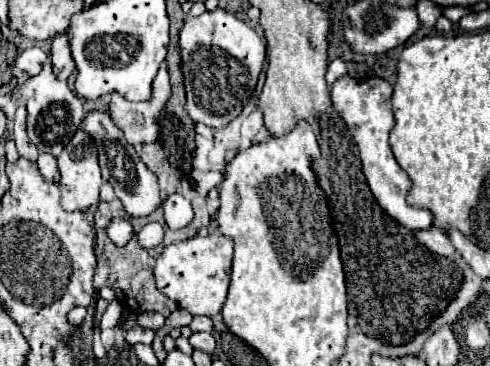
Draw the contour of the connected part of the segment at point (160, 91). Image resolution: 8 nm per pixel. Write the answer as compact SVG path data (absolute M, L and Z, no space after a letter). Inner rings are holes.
M166 63L160 65L162 69L158 71L156 79L154 79L154 89L152 89L152 101L146 101L146 103L130 103L126 101L124 97L120 97L118 93L112 95L112 101L110 101L110 117L112 121L124 131L126 135L126 141L132 143L132 145L144 145L144 143L154 143L156 137L158 137L158 117L162 113L162 109L166 107L166 101L170 99L170 81L168 81L168 67Z

